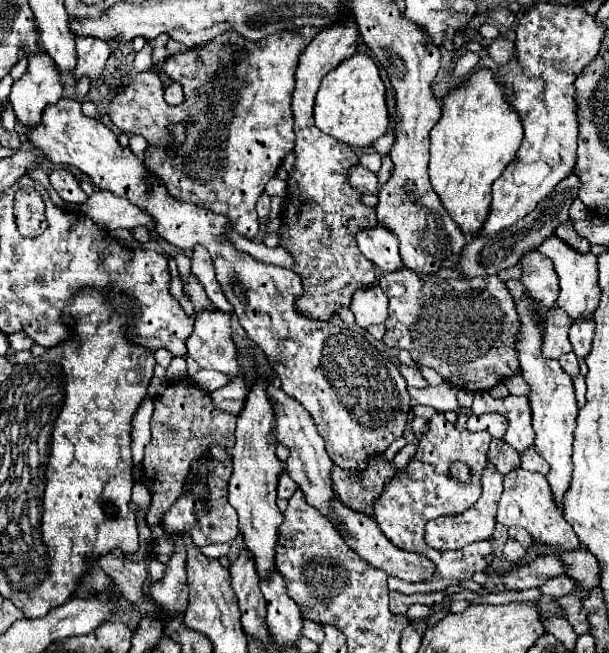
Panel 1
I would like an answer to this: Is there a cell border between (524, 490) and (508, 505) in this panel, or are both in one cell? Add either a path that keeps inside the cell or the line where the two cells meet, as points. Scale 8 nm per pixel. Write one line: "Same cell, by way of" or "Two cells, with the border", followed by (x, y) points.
Same cell, by way of (514, 496)

